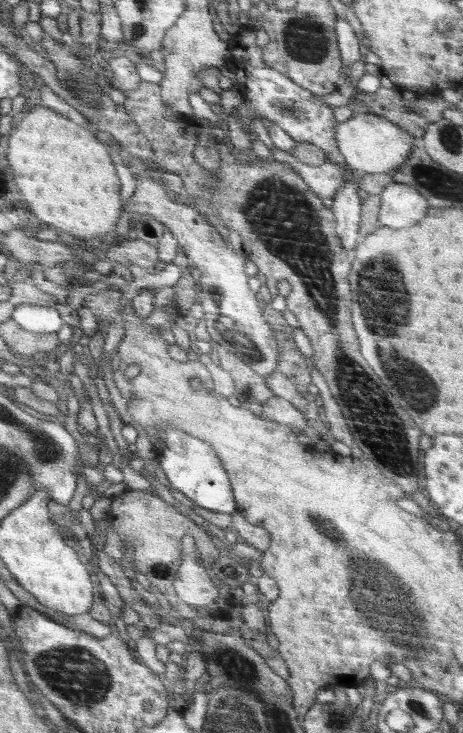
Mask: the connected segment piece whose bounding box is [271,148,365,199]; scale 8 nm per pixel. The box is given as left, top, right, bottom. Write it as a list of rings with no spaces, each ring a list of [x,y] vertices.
[[[275,148],[272,150],[271,159],[276,162],[285,162],[293,167],[309,185],[309,189],[318,195],[318,198],[332,198],[337,190],[348,180],[358,182],[364,172],[349,168],[346,164],[338,166],[324,160],[315,166],[310,166],[293,157],[288,152]]]

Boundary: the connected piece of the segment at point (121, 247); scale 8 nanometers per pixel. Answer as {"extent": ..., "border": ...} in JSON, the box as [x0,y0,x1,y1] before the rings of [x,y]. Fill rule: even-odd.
{"extent":[107,239,160,271],"border":[[[128,239],[115,247],[110,246],[110,248],[107,248],[107,255],[109,261],[112,262],[114,266],[116,264],[127,266],[128,262],[132,262],[133,266],[141,266],[149,271],[160,262],[160,252],[158,252],[158,247],[140,239]]]}

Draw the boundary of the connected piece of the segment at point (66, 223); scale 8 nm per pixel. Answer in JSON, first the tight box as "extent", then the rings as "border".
{"extent":[9,105,125,238],"border":[[[44,105],[35,106],[14,131],[10,133],[9,159],[16,171],[18,186],[38,219],[43,223],[46,220],[50,224],[56,224],[76,234],[78,238],[104,238],[118,226],[125,204],[120,197],[122,180],[108,150],[109,146],[100,142],[90,129]]]}

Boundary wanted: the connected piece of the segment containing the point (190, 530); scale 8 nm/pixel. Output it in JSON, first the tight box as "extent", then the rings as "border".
{"extent":[109,490,220,621],"border":[[[125,490],[121,495],[114,496],[109,518],[115,525],[115,530],[124,542],[129,542],[136,552],[138,570],[145,574],[153,586],[156,586],[167,597],[169,602],[188,620],[195,621],[200,614],[198,608],[188,604],[179,596],[175,587],[175,579],[185,559],[184,538],[192,536],[198,544],[198,556],[211,565],[220,555],[213,545],[211,536],[198,528],[198,524],[182,514],[182,510],[170,506],[156,492],[147,490]]]}

